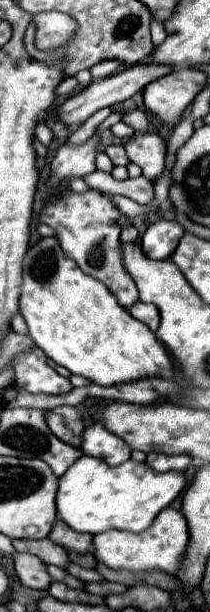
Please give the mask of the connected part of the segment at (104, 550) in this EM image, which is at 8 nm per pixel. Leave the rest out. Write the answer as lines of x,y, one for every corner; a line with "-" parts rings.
164,508
150,528
144,532
124,532
124,530
108,530
94,536
94,548
98,562
110,568
124,568
132,572
142,570
166,570
168,574
176,574
180,566
180,558
188,546
188,524
184,516
174,508

